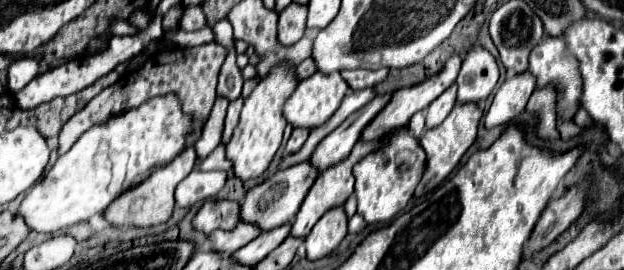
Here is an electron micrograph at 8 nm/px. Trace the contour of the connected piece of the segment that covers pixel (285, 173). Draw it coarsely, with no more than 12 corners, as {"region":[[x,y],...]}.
{"region":[[278,170],[248,190],[242,222],[264,232],[290,222],[318,170]]}

